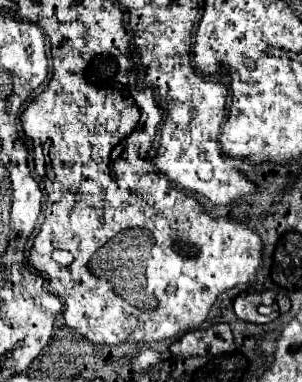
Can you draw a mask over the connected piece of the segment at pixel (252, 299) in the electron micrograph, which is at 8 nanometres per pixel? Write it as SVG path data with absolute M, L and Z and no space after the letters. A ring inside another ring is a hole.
M240 294L234 302L234 308L236 308L236 314L246 320L246 322L254 322L254 324L266 324L266 322L272 322L278 318L278 312L270 314L270 316L262 316L256 308L260 304L260 294Z

